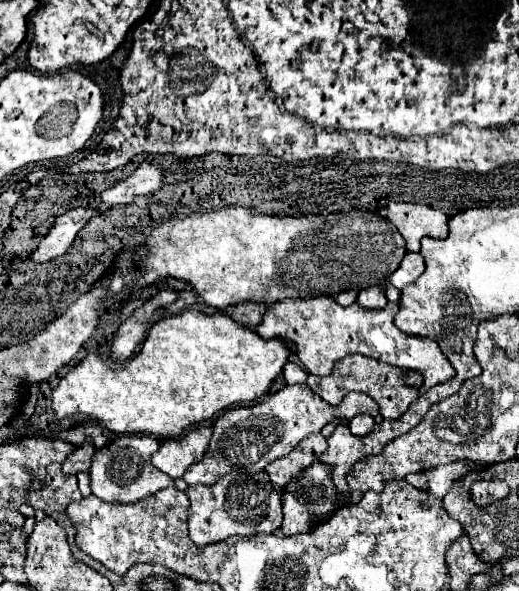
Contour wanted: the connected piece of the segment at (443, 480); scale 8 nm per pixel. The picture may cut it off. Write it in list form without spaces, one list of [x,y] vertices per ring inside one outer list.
[[[459,460],[459,462],[447,464],[447,466],[437,466],[437,468],[429,470],[429,490],[435,492],[437,496],[443,496],[447,492],[447,488],[451,488],[453,480],[467,470],[467,464],[471,464],[471,462]]]

